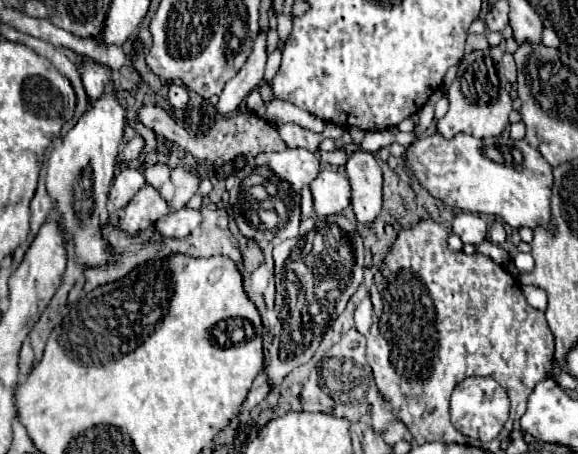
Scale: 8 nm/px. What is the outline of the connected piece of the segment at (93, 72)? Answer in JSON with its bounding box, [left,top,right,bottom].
[79,59,109,99]

